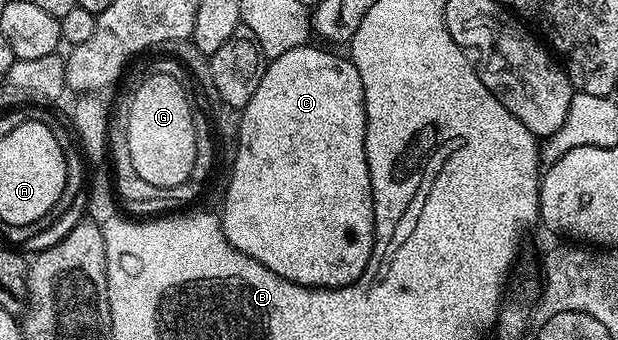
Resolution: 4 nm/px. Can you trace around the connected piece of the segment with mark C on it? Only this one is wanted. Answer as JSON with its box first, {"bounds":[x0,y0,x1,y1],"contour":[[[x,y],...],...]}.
{"bounds":[219,46,373,288],"contour":[[[302,46],[276,53],[272,57],[274,60],[270,59],[266,63],[259,90],[255,90],[255,94],[251,94],[251,102],[240,109],[241,129],[237,132],[237,157],[233,160],[233,173],[225,188],[225,205],[219,209],[219,215],[231,247],[255,258],[255,262],[267,266],[267,270],[296,284],[302,284],[304,288],[342,288],[361,277],[373,253],[373,191],[365,153],[365,95],[359,70],[355,70],[352,59],[345,57],[344,60],[333,52],[309,47]]]}

